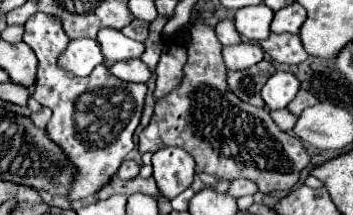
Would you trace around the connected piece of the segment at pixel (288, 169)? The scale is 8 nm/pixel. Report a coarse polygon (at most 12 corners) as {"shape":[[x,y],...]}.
{"shape":[[191,25],[179,87],[139,151],[289,191],[309,153],[227,85],[215,29]]}

